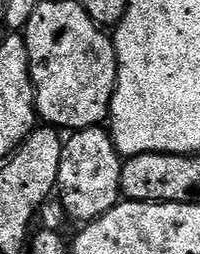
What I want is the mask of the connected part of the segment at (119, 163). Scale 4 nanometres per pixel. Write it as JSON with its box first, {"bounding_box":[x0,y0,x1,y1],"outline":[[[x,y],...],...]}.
{"bounding_box":[57,128,124,219],"outline":[[[106,128],[74,130],[64,140],[61,151],[57,197],[59,193],[64,211],[71,217],[88,213],[86,216],[94,219],[100,213],[118,205],[121,200],[119,184],[123,163],[124,158],[116,151],[110,132]]]}

